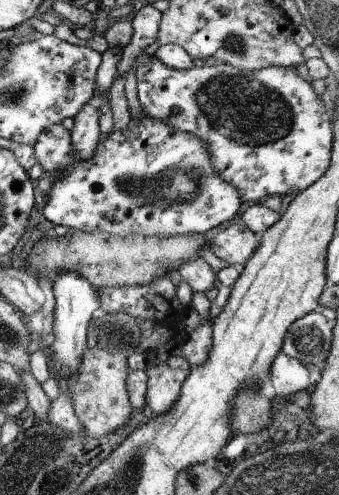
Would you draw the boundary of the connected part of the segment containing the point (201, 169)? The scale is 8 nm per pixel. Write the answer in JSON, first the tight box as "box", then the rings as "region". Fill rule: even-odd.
{"box":[32,114,242,237],"region":[[[141,114],[139,121],[134,121],[129,116],[127,128],[113,128],[105,138],[99,138],[95,152],[87,160],[74,158],[69,133],[61,124],[47,126],[32,146],[35,162],[41,166],[42,174],[59,172],[55,182],[51,182],[47,194],[39,197],[41,216],[52,224],[86,233],[101,231],[119,236],[141,234],[170,237],[203,234],[207,230],[224,227],[239,216],[242,203],[239,190],[235,190],[235,186],[227,184],[212,170],[205,144],[187,132],[171,130],[167,122],[159,122],[145,114]]]}

